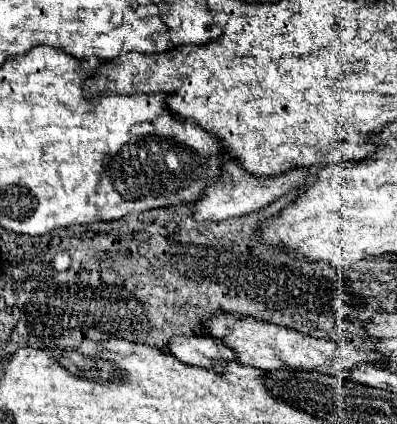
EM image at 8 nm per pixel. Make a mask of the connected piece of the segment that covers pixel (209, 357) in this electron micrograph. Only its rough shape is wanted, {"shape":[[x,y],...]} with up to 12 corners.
{"shape":[[174,336],[170,354],[224,374],[234,350],[214,336]]}

